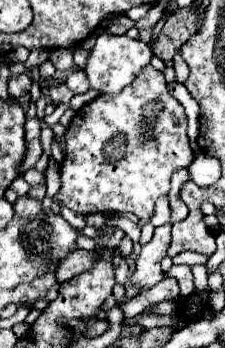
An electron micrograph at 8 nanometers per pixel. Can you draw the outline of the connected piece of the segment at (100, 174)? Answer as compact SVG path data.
M152 66L144 68L144 72L136 76L136 84L130 84L118 96L98 96L76 112L72 124L68 126L66 156L60 164L62 186L52 200L84 216L96 212L118 212L136 214L140 220L148 222L154 216L156 200L160 196L168 196L170 192L172 172L194 162L186 128L188 118L184 108L170 94L164 74Z

